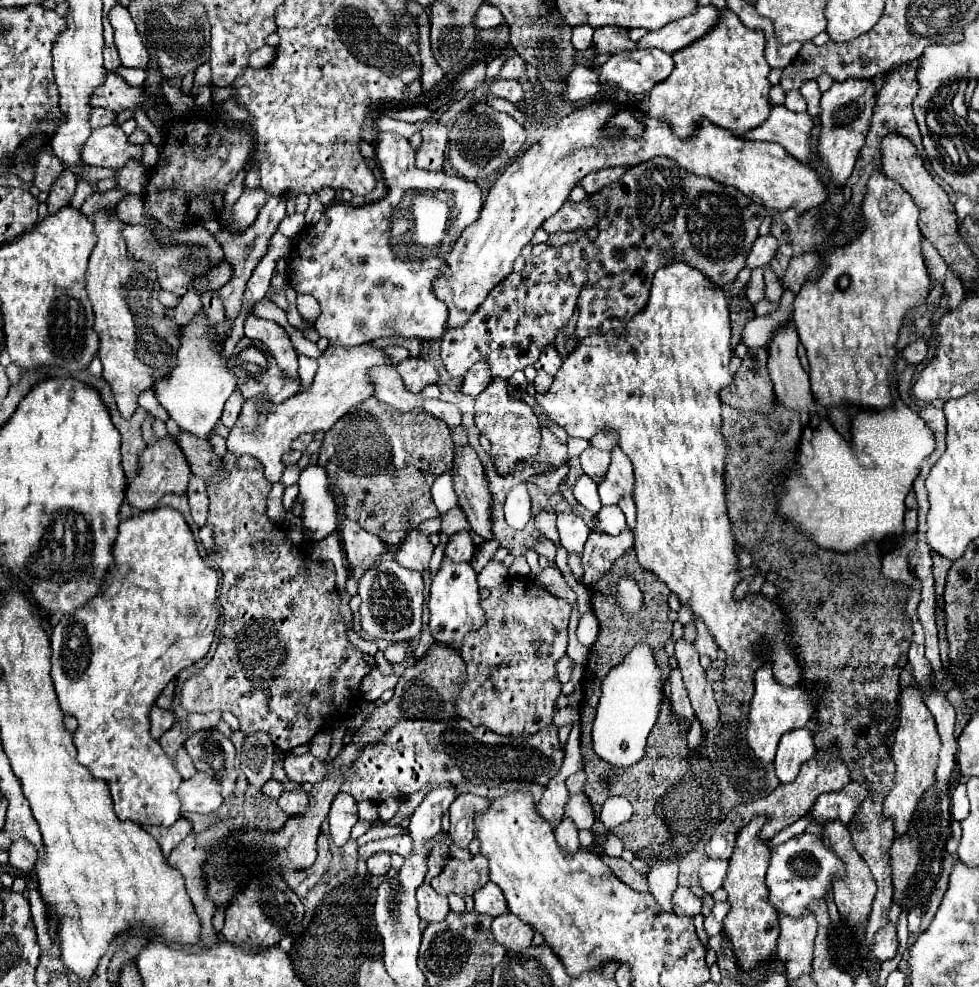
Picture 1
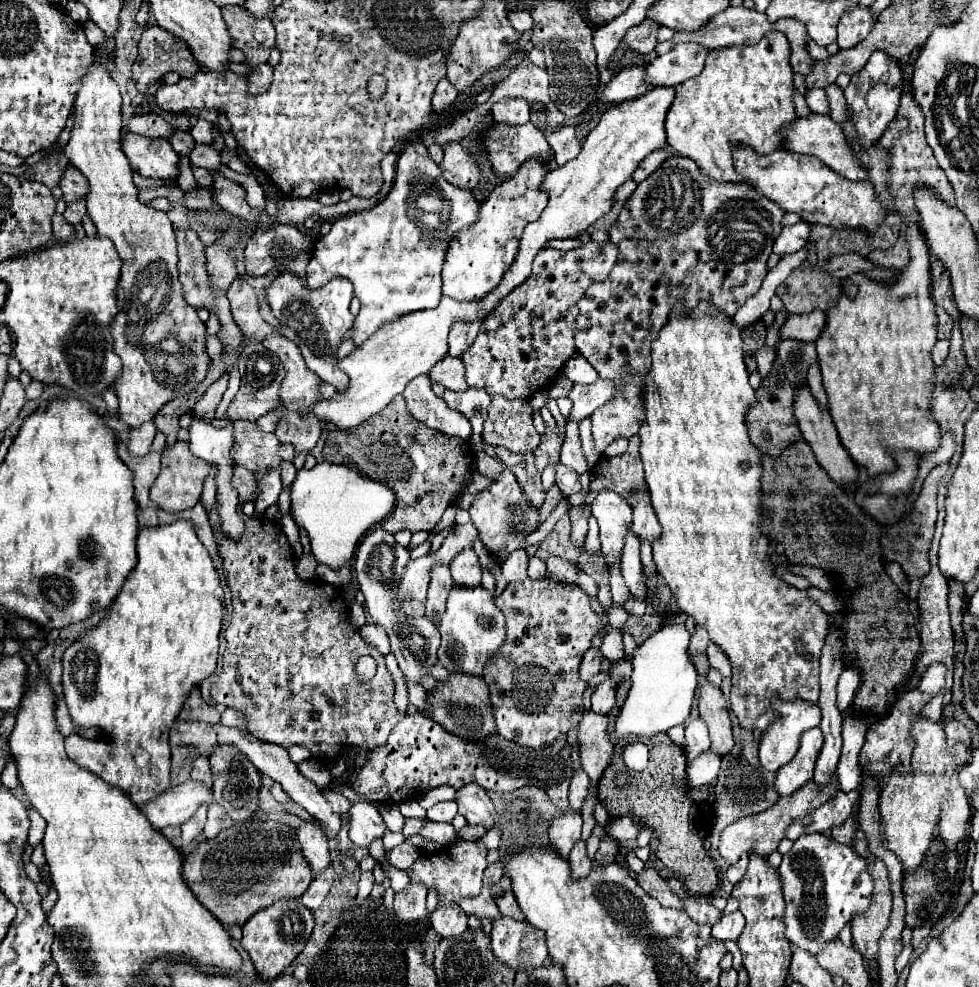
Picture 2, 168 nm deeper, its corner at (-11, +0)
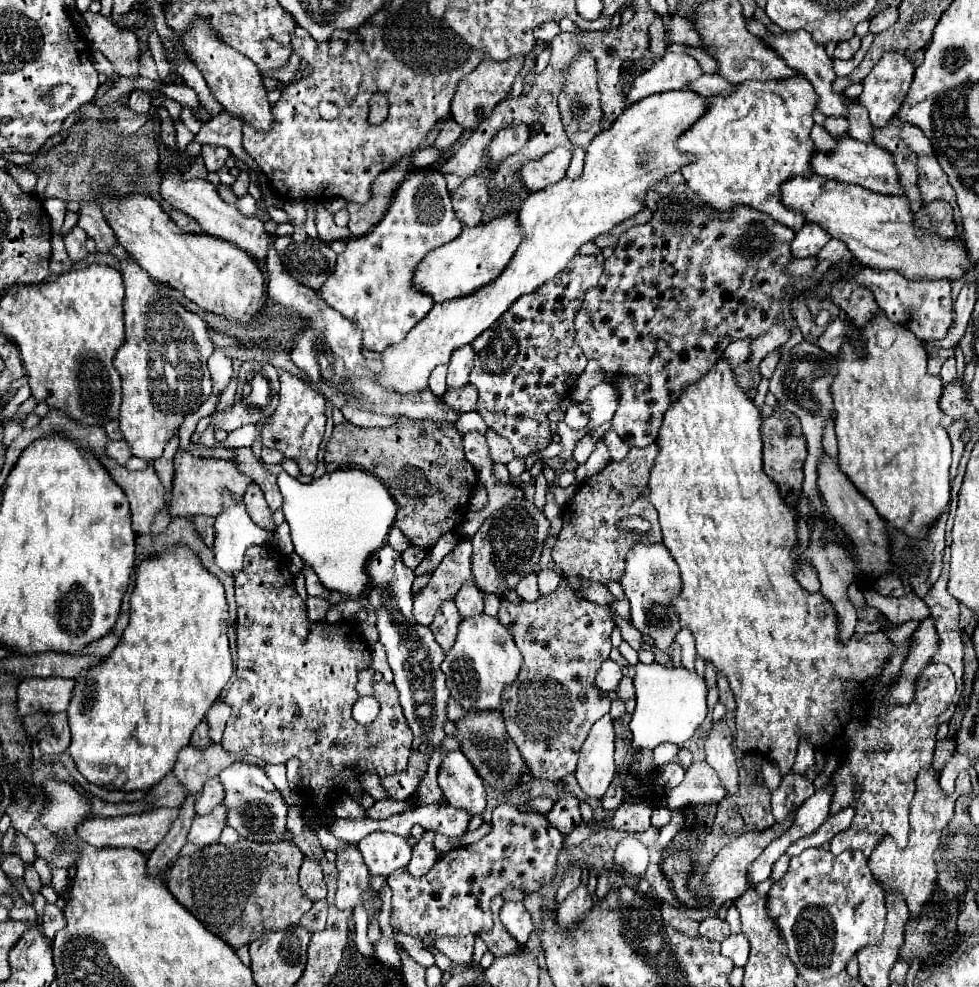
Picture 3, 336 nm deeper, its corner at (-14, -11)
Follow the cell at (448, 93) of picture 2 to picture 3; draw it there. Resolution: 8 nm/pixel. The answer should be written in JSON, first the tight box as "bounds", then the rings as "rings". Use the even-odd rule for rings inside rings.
{"bounds":[434,120,462,150],"rings":[[[446,120],[446,122],[444,122],[444,128],[442,128],[442,132],[438,134],[434,146],[440,148],[440,150],[448,150],[448,148],[452,148],[452,146],[458,142],[460,134],[462,134],[460,124],[454,122],[454,120]]]}

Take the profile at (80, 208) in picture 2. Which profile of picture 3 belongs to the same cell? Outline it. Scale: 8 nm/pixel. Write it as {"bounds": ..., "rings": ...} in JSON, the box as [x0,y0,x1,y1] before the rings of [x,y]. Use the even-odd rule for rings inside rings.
{"bounds":[64,228,90,262],"rings":[[[72,228],[72,232],[64,238],[64,244],[66,244],[66,252],[68,252],[68,258],[72,262],[82,262],[90,256],[90,250],[88,250],[88,244],[86,244],[88,236],[82,228]]]}

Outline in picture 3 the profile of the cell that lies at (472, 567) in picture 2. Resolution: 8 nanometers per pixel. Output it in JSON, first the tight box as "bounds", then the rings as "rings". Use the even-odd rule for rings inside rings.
{"bounds":[454,582,484,620],"rings":[[[468,582],[468,584],[464,584],[460,588],[460,592],[456,594],[454,602],[456,602],[456,608],[458,608],[462,620],[466,620],[466,618],[482,614],[484,594],[474,586],[474,582]]]}

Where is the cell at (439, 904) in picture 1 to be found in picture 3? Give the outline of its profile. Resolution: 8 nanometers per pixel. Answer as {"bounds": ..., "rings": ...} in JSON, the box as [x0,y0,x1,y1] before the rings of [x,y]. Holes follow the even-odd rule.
{"bounds":[436,936,476,966],"rings":[[[440,936],[436,940],[436,948],[438,952],[446,954],[454,964],[458,966],[468,966],[472,962],[472,954],[474,954],[474,938],[476,936],[462,936],[462,938],[448,938],[448,936]]]}

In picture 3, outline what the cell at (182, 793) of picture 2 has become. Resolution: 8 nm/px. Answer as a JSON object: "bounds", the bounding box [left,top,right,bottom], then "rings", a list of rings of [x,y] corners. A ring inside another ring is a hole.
{"bounds":[78,808,178,852],"rings":[[[156,808],[150,812],[118,818],[88,818],[78,824],[78,838],[94,848],[136,848],[138,852],[152,852],[168,834],[168,828],[178,818],[178,808]]]}

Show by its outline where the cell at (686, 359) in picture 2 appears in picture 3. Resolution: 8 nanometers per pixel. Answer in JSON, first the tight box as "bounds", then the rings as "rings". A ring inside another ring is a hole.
{"bounds":[650,358,954,858],"rings":[[[722,358],[702,380],[688,386],[664,416],[656,440],[660,452],[650,472],[650,500],[660,518],[664,546],[680,566],[682,594],[672,604],[680,614],[680,626],[690,628],[698,656],[710,662],[730,682],[738,706],[736,746],[744,754],[758,750],[764,758],[776,762],[782,776],[792,770],[800,738],[806,738],[826,756],[838,756],[840,764],[832,774],[834,802],[830,804],[830,814],[852,806],[856,816],[850,828],[830,842],[830,852],[860,850],[870,858],[884,836],[892,836],[904,848],[908,842],[908,810],[916,792],[916,776],[932,764],[938,716],[954,700],[954,676],[942,664],[928,664],[916,678],[910,704],[882,706],[900,676],[894,676],[880,692],[874,688],[896,648],[882,630],[840,642],[834,604],[820,592],[804,592],[794,578],[798,570],[798,558],[794,556],[794,548],[798,546],[796,514],[784,504],[774,480],[762,470],[760,424],[762,416],[758,408],[740,390],[730,364]],[[862,682],[870,682],[870,690],[862,692]]]}

